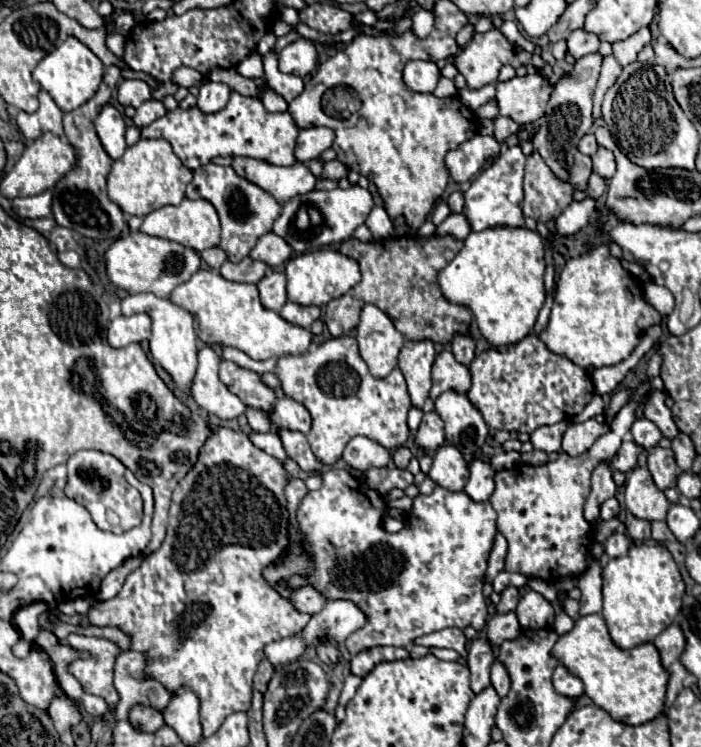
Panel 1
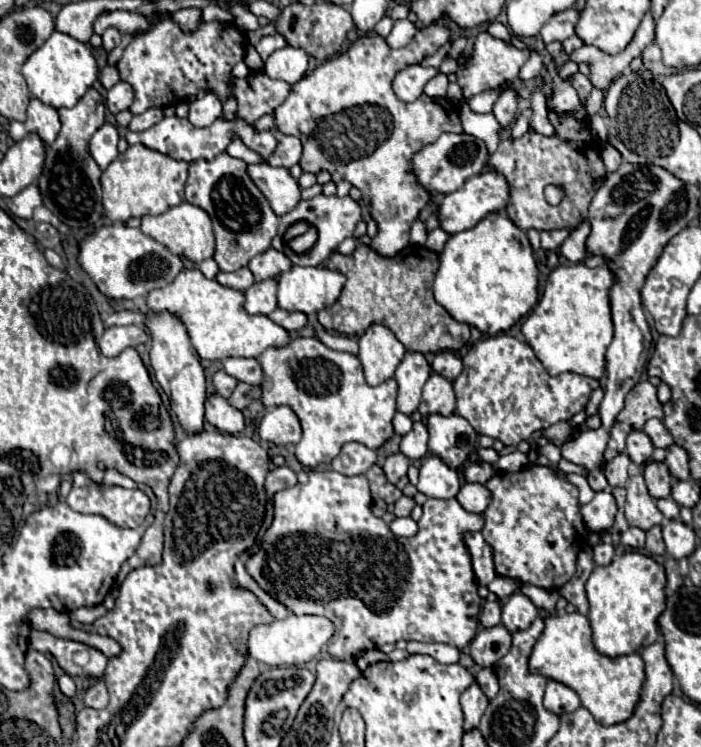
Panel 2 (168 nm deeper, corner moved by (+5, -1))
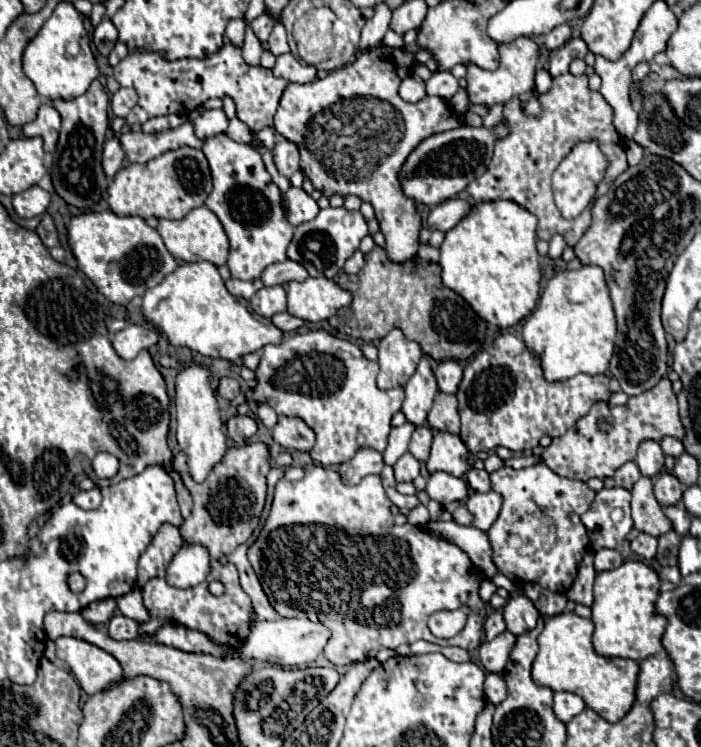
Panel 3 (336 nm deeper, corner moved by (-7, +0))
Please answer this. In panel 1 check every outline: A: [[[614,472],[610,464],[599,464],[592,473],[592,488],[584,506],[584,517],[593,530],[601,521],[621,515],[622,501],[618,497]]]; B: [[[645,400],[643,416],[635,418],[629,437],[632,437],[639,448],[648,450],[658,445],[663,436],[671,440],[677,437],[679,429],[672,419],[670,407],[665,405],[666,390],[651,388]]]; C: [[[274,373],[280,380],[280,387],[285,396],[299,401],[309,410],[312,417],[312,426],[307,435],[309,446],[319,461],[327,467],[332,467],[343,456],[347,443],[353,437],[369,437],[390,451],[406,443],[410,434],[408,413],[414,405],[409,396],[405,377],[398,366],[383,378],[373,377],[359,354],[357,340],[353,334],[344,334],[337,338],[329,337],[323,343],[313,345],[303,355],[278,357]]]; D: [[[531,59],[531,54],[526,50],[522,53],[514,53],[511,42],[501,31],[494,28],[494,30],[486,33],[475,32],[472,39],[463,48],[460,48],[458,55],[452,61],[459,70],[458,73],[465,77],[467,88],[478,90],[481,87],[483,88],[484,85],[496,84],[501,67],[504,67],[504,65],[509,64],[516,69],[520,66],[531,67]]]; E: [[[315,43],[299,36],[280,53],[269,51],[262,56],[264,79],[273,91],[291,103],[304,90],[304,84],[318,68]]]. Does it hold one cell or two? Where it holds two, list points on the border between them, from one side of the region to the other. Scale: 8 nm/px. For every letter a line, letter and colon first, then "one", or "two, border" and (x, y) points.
A: two, border (617, 497), (608, 498), (600, 506), (599, 516), (602, 520)
B: two, border (643, 416), (648, 418), (664, 435)
C: one
D: one
E: two, border (278, 54), (277, 67), (282, 72), (298, 75), (305, 79)

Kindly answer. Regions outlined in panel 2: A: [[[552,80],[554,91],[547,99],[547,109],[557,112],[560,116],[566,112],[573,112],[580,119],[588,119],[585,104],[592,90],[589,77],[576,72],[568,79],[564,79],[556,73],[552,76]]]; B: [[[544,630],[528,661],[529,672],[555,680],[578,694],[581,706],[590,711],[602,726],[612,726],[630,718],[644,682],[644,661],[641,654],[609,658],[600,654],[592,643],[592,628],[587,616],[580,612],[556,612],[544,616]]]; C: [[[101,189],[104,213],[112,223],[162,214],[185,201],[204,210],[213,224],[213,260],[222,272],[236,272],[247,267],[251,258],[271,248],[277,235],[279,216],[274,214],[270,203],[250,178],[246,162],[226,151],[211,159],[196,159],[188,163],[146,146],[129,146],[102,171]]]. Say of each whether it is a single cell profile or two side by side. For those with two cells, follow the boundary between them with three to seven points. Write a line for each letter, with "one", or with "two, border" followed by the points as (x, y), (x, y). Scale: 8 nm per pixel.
A: two, border (568, 79), (567, 81), (575, 90), (580, 102), (584, 105)
B: one
C: two, border (190, 163), (184, 184), (185, 200)

